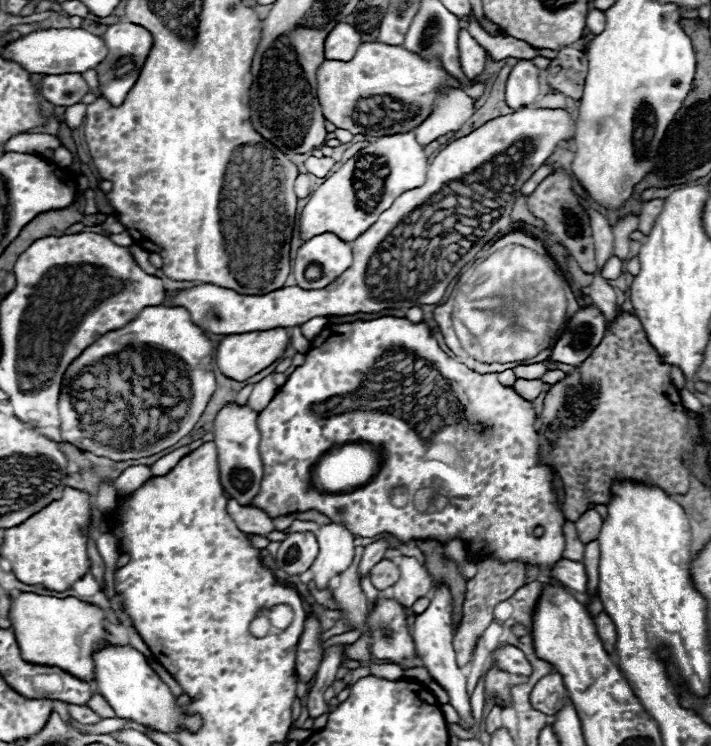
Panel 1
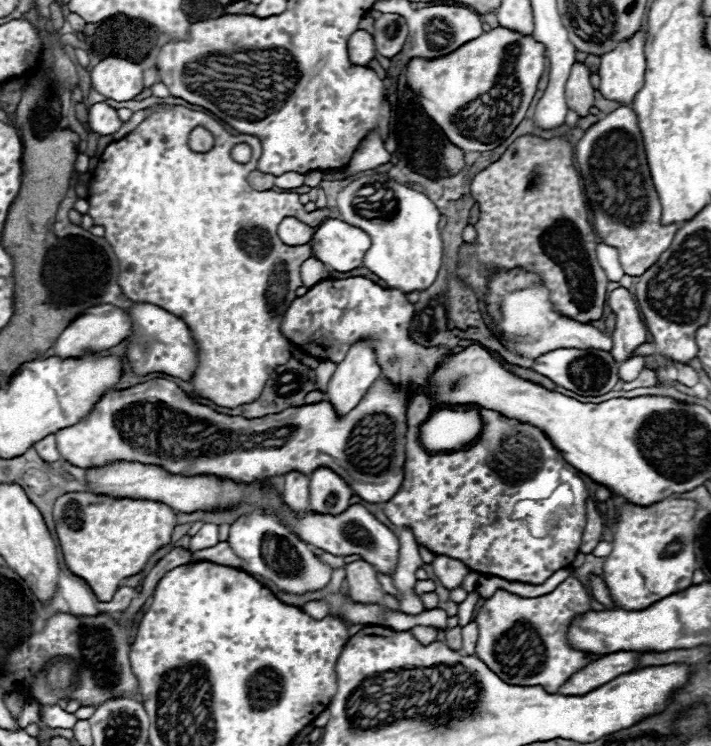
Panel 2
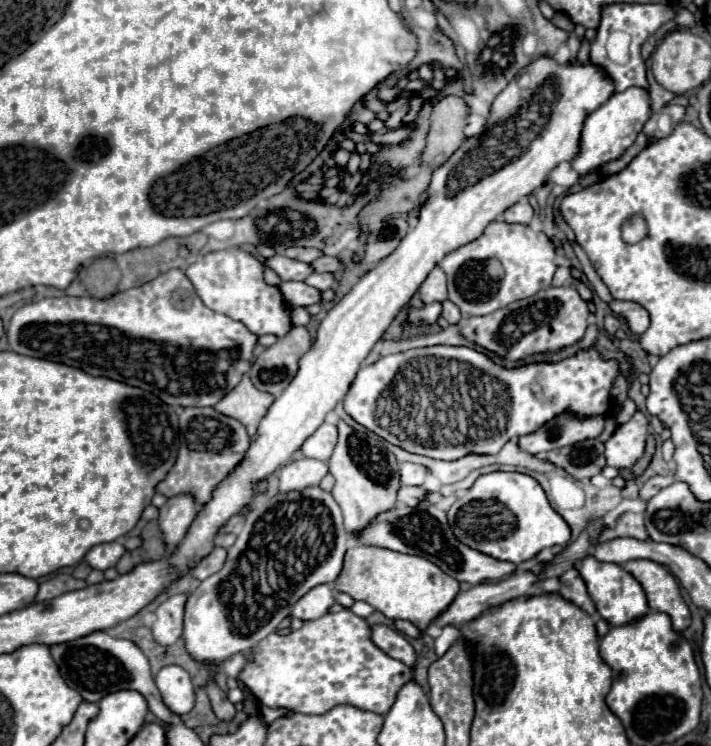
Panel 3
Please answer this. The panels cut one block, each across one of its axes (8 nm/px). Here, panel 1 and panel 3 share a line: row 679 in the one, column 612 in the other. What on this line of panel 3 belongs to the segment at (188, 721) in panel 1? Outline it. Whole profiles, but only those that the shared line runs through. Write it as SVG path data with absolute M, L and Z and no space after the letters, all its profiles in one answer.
M628 88L624 92L614 92L606 104L602 104L598 110L594 110L582 128L582 140L580 140L580 154L572 162L572 168L578 170L580 176L586 172L616 160L618 156L624 154L626 148L630 148L646 124L646 120L652 116L650 108L650 94L644 88Z

